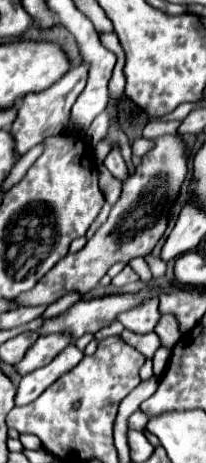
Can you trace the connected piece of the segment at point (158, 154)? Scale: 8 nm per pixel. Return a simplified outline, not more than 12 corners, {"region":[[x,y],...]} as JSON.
{"region":[[153,139],[107,221],[17,297],[49,305],[95,289],[163,237],[187,143]]}

